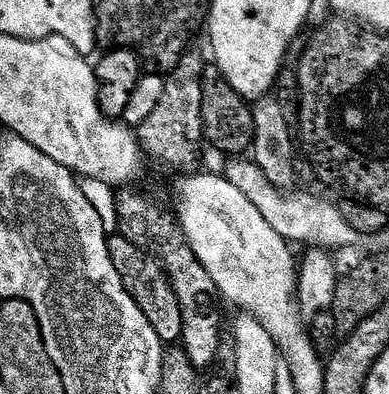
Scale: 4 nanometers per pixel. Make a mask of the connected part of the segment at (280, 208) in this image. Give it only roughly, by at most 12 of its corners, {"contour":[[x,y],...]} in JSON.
{"contour":[[250,158],[224,175],[291,245],[362,236],[330,200],[277,188]]}

